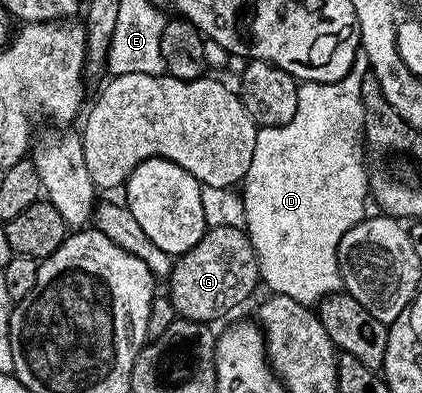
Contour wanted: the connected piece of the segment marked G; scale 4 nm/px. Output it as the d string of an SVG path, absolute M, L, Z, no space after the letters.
M214 227L205 230L202 240L194 244L173 261L172 273L167 279L167 297L172 299L174 308L180 318L189 318L195 322L215 323L215 318L231 312L235 306L240 306L261 285L260 265L254 252L254 244L248 239L247 233L238 227Z

